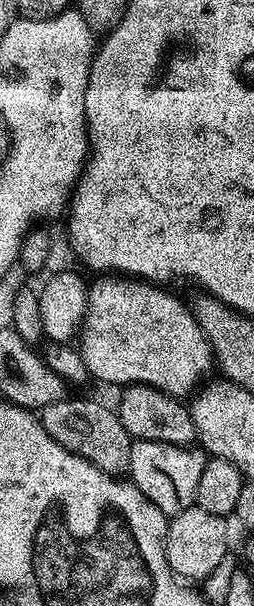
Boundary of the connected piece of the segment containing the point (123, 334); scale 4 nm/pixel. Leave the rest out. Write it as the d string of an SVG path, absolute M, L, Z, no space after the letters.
M104 277L100 283L91 282L86 296L86 321L80 331L80 352L83 357L84 365L87 366L89 374L99 379L102 383L122 383L121 385L141 385L143 387L155 387L157 391L162 391L165 395L175 397L186 397L195 390L194 386L201 381L209 369L210 363L214 359L214 351L210 347L210 342L205 333L200 329L200 325L194 319L194 312L189 306L185 307L174 295L169 295L166 289L158 285L149 285L144 281L129 281L124 277Z

